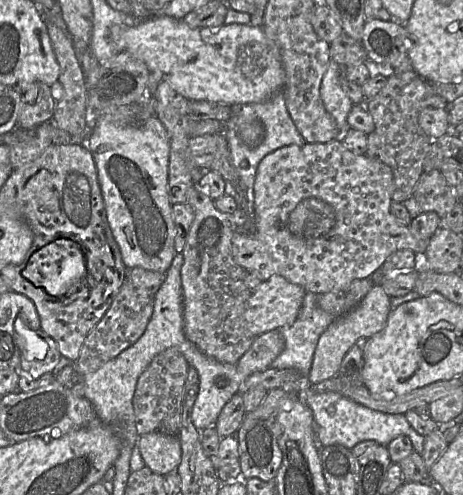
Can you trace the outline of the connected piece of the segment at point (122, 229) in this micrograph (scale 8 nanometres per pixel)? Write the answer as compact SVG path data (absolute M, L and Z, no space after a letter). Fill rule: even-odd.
M98 116L87 138L97 169L106 217L127 269L140 267L166 273L174 255L175 225L168 195L170 141L155 116L142 125L121 125Z

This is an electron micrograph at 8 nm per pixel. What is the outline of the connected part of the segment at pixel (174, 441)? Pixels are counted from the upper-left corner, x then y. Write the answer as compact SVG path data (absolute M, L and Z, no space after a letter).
M146 433L138 437L137 447L145 465L153 472L162 476L177 472L182 455L178 435Z

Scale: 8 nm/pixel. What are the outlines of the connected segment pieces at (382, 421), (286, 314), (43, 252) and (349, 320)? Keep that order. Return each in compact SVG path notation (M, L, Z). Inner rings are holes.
M298 392L299 399L305 401L319 426L319 438L323 446L339 444L352 449L357 443L373 440L378 445L387 446L400 435L409 437L414 451L422 455L425 436L417 433L403 414L388 414L358 404L336 392Z
M283 276L262 281L248 299L244 313L248 330L255 336L293 323L306 291Z
M57 239L34 252L25 264L22 275L34 286L51 296L73 293L86 275L86 262L81 247L71 239Z
M375 284L357 306L334 318L319 337L309 373L310 382L319 383L335 376L344 356L358 340L371 338L385 327L391 309L391 297L380 284Z

